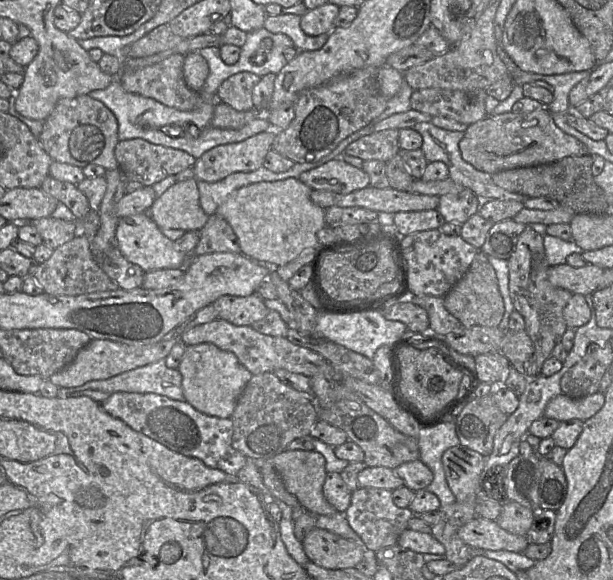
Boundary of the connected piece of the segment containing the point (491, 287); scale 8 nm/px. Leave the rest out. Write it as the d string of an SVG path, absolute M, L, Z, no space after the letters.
M481 251L477 252L467 272L443 297L443 300L447 311L464 327L498 327L504 315L504 302L498 289L495 270Z

